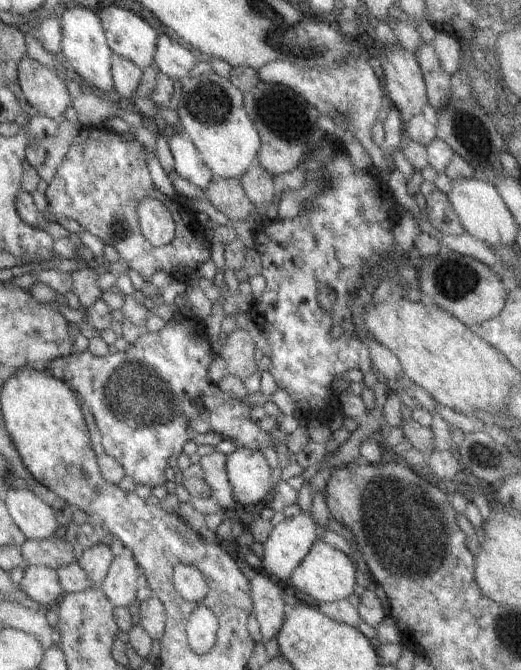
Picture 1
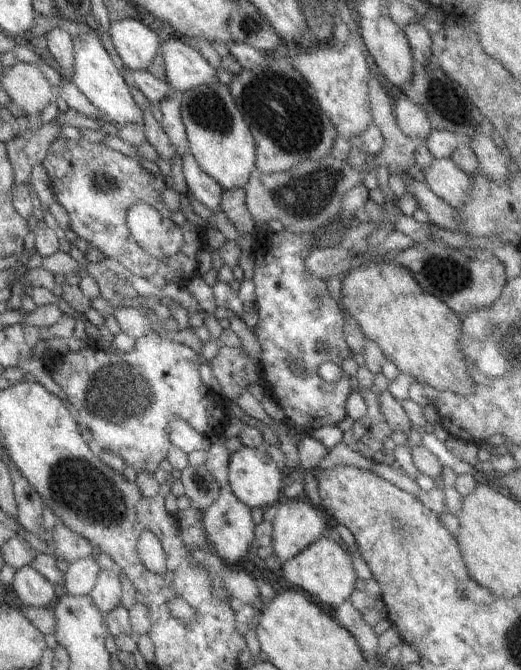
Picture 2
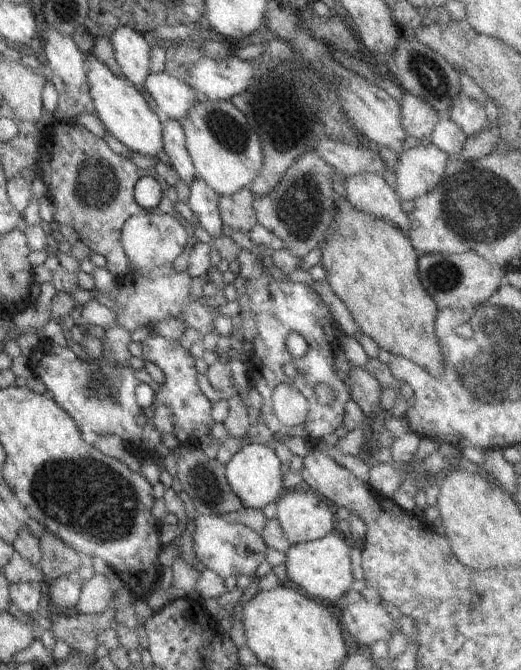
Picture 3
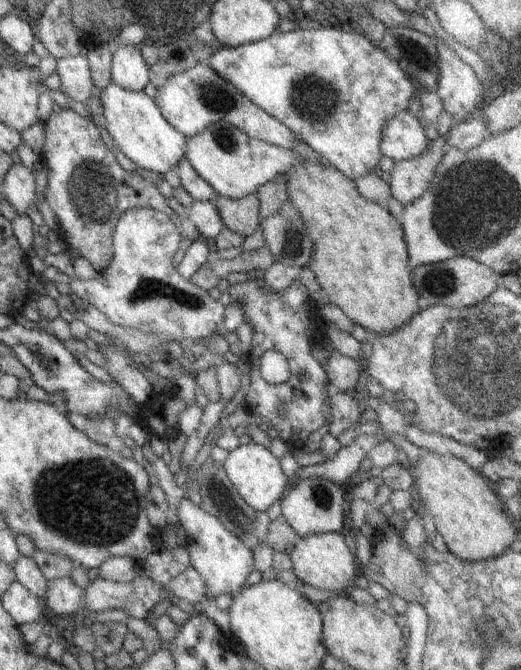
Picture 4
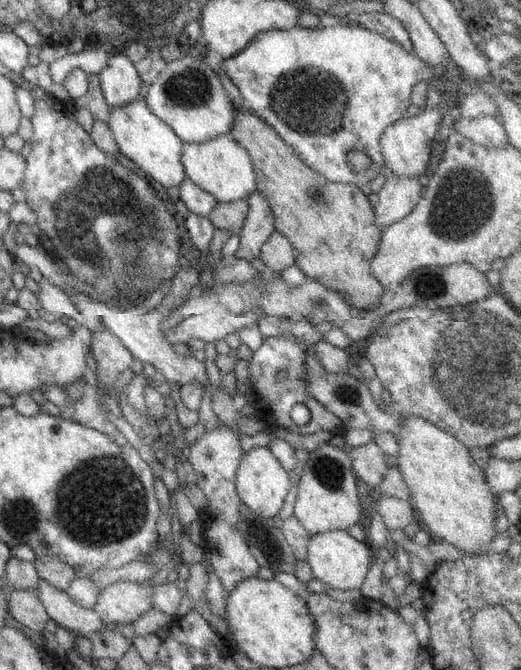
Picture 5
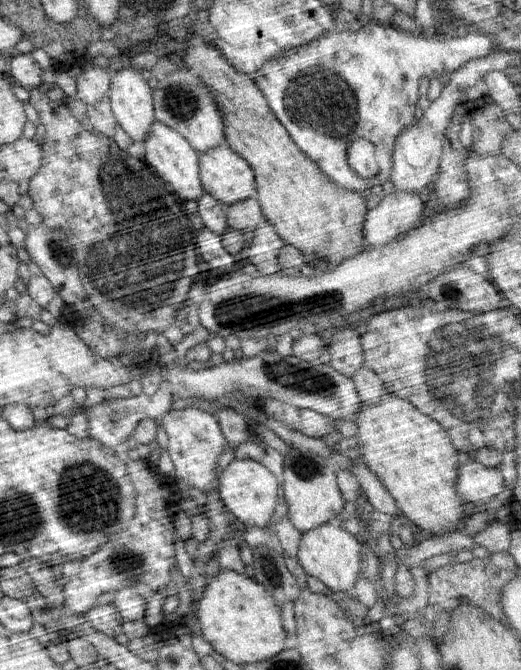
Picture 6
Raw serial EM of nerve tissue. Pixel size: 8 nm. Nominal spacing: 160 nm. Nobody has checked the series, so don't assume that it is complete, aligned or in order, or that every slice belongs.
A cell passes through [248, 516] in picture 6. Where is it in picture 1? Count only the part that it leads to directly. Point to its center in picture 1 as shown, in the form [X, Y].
[250, 478]

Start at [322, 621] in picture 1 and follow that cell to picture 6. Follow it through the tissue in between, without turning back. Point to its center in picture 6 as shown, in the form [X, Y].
[236, 616]

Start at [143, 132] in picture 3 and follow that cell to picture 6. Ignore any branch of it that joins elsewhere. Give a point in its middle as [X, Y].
[166, 151]

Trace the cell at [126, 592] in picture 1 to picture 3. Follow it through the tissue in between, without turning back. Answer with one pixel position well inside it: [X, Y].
[96, 595]

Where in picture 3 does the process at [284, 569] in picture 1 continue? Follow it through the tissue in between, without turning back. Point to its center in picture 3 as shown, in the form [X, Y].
[303, 516]

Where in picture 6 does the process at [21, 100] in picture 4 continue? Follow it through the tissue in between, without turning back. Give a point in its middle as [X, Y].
[5, 118]

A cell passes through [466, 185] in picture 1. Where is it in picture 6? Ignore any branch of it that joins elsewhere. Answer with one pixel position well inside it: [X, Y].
[397, 214]

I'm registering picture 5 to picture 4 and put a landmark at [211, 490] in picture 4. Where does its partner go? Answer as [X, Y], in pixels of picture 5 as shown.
[221, 491]

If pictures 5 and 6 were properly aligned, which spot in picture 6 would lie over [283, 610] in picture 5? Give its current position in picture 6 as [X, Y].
[273, 609]

